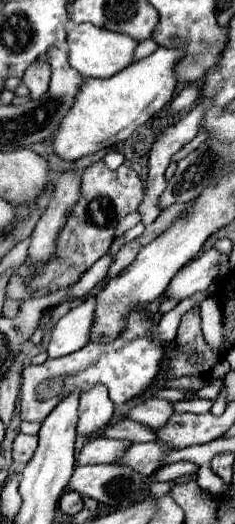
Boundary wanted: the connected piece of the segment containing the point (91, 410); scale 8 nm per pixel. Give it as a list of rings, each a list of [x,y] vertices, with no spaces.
[[[95,384],[91,390],[81,394],[77,434],[87,436],[105,428],[113,416],[115,404],[109,398],[109,390],[103,384]]]

